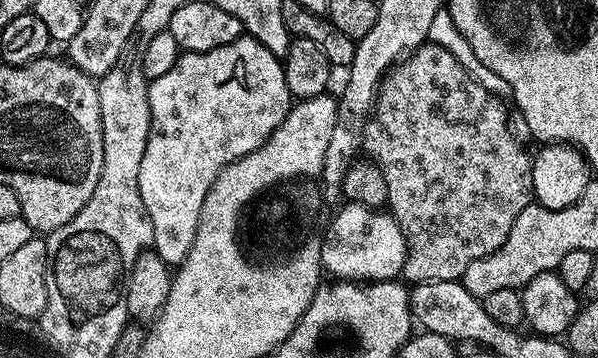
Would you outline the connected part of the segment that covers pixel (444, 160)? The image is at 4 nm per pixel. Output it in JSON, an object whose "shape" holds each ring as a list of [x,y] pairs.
{"shape":[[[423,44],[417,50],[407,54],[383,78],[378,99],[375,100],[374,108],[366,119],[366,125],[362,128],[360,146],[364,154],[366,150],[365,157],[377,164],[380,172],[384,172],[384,184],[388,184],[386,201],[388,213],[394,217],[396,224],[400,224],[400,232],[404,232],[406,241],[406,259],[401,277],[407,283],[459,281],[468,264],[472,264],[472,260],[480,260],[496,252],[500,244],[508,240],[508,232],[512,232],[512,224],[516,224],[516,216],[520,216],[520,212],[524,212],[524,208],[528,208],[534,202],[532,154],[514,139],[514,134],[510,131],[510,118],[506,115],[506,106],[502,102],[505,101],[499,95],[492,93],[488,88],[481,86],[476,79],[471,78],[470,72],[464,69],[460,60],[456,60],[456,56],[452,56],[452,52],[433,44]]]}

